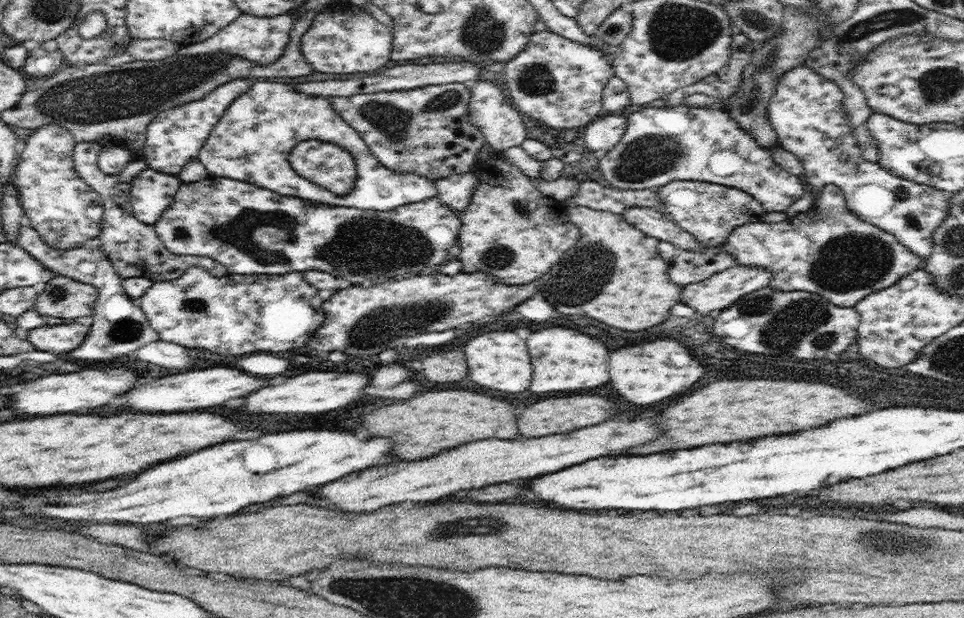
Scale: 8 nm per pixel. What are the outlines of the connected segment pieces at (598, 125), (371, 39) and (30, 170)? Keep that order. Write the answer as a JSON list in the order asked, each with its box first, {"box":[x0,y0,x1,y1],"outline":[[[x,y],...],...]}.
[{"box":[584,113,626,152],"outline":[[[603,113],[587,125],[584,134],[586,146],[592,151],[608,152],[626,132],[626,120],[623,113]]]},{"box":[301,2,393,74],"outline":[[[331,2],[312,19],[308,31],[302,36],[301,51],[313,70],[328,74],[352,74],[373,72],[391,60],[393,46],[392,29],[381,24],[366,8],[346,2]]]},{"box":[12,122,104,250],"outline":[[[52,122],[44,124],[42,128],[34,129],[34,133],[21,144],[14,164],[12,183],[25,212],[25,222],[56,250],[78,248],[101,234],[104,202],[76,172],[73,162],[76,143],[73,134],[64,126]]]}]

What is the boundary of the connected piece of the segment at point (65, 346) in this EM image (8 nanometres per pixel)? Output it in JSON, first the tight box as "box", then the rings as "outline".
{"box":[28,321,90,354],"outline":[[[66,321],[57,325],[42,325],[30,330],[28,340],[38,350],[50,350],[54,354],[70,352],[80,346],[80,342],[86,339],[90,327]]]}

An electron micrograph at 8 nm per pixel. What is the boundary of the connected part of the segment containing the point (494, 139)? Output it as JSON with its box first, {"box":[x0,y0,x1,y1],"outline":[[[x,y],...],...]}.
{"box":[468,82,528,151],"outline":[[[476,82],[470,88],[470,94],[471,102],[468,104],[470,121],[476,127],[480,127],[486,143],[490,144],[496,151],[520,147],[522,142],[528,138],[526,122],[522,121],[522,114],[517,109],[514,109],[504,97],[504,92],[492,82]]]}

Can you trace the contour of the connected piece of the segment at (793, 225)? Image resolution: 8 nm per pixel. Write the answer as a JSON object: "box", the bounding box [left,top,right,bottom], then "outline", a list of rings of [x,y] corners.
{"box":[723,183,922,308],"outline":[[[832,183],[822,187],[814,207],[787,217],[779,223],[757,222],[736,227],[723,242],[724,252],[736,258],[740,266],[766,268],[772,279],[770,288],[784,292],[804,291],[822,296],[842,308],[852,308],[865,296],[896,284],[910,272],[918,269],[922,258],[900,244],[896,236],[858,218],[848,210],[844,192]]]}

